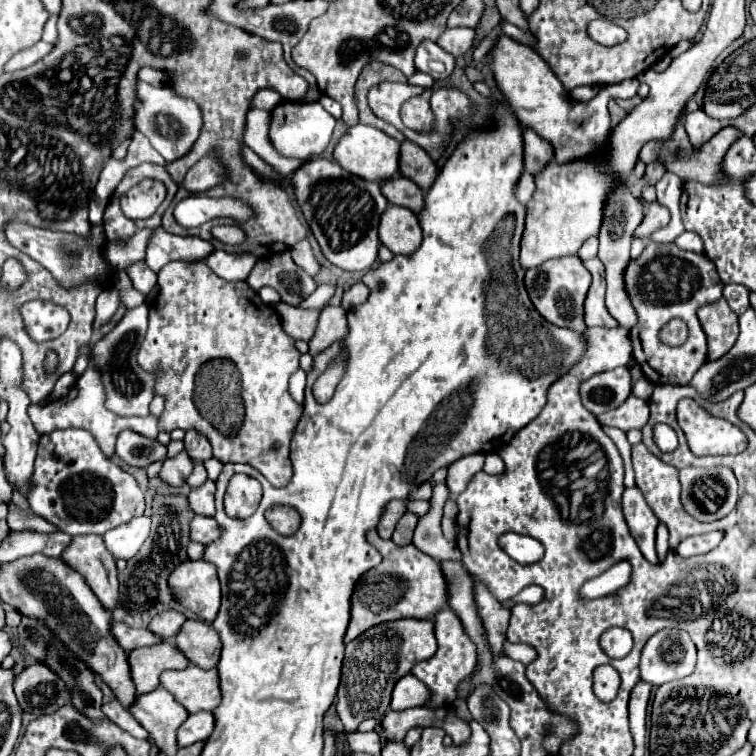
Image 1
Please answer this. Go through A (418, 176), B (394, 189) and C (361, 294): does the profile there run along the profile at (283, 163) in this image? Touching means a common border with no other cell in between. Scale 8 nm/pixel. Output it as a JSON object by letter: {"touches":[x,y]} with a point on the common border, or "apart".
{"A":"apart","B":"apart","C":"apart"}

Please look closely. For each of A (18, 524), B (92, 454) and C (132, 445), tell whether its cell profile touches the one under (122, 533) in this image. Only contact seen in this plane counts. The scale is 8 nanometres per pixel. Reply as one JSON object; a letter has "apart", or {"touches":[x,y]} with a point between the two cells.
{"A":"apart","B":{"touches":[124,523]},"C":"apart"}

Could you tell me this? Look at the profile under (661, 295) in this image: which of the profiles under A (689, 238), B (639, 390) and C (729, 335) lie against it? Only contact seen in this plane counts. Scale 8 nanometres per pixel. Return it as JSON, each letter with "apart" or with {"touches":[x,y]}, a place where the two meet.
{"A":{"touches":[686,249]},"B":{"touches":[649,380]},"C":{"touches":[702,327]}}

